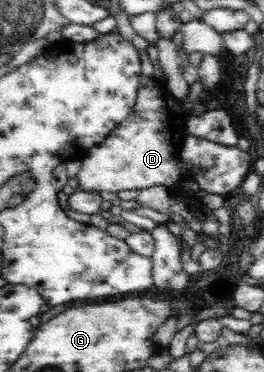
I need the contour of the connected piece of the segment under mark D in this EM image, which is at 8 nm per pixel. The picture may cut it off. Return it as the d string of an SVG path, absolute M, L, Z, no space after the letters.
M143 77L136 96L136 101L129 116L121 123L103 142L97 147L87 150L79 158L81 168L76 174L76 190L81 192L123 192L123 190L143 190L150 186L165 184L175 197L179 196L177 188L177 159L180 158L181 143L186 137L183 132L184 122L188 114L183 112L180 107L179 99L176 99L168 90L163 82L156 81L154 78Z

